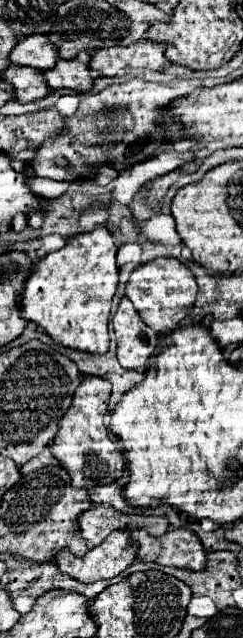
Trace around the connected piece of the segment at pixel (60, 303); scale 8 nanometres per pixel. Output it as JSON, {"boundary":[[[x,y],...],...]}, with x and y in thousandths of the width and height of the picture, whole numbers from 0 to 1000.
{"boundary":[[[399,357],[383,364],[342,364],[284,373],[251,392],[202,395],[160,408],[160,414],[136,417],[86,470],[95,498],[169,511],[226,536],[259,542],[383,555],[440,552],[449,486],[490,442],[473,401],[473,370],[440,357]]]}

